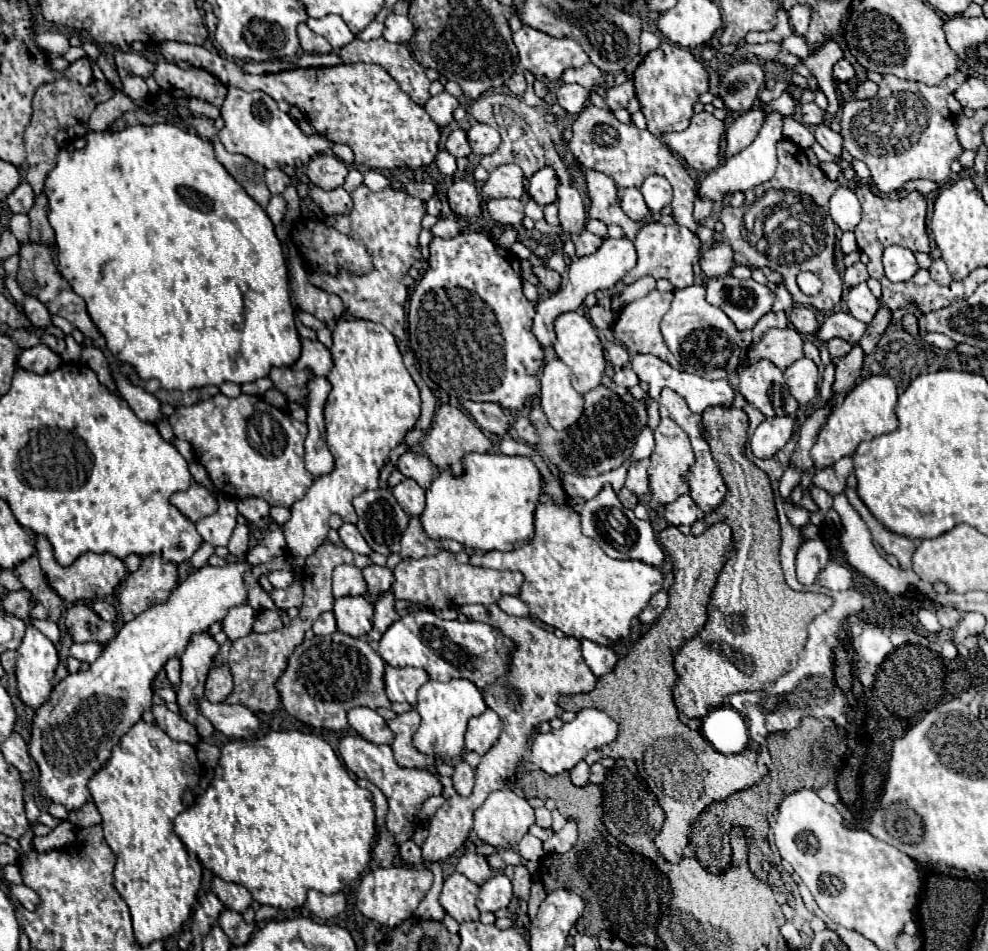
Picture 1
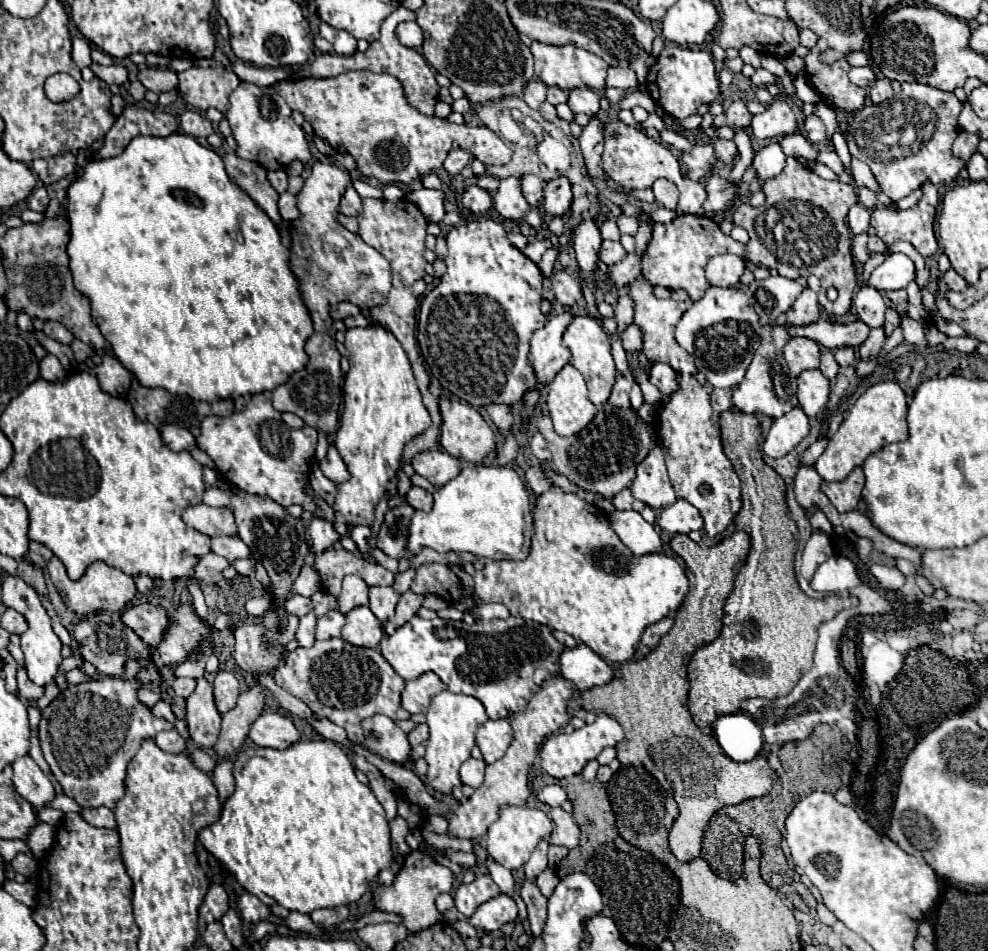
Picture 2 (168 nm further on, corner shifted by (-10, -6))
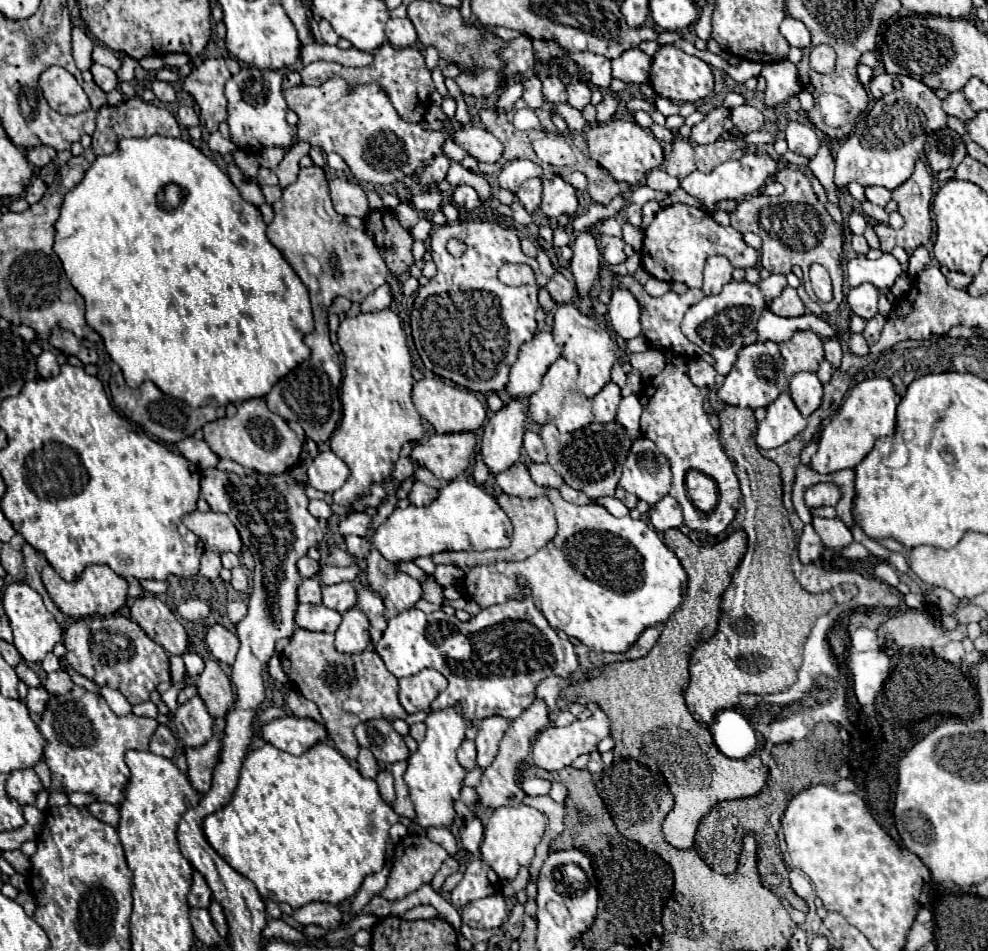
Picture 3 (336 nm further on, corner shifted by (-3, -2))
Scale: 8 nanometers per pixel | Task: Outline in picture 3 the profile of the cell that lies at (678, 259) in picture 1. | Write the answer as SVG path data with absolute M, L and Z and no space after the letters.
M684 203L662 207L650 227L644 231L642 267L652 277L668 283L680 281L688 287L702 287L702 269L712 253L724 253L724 257L728 257L728 261L738 269L750 269L758 263L756 249L752 249L744 241L740 231L732 227L722 227L712 219L710 213L704 213L704 209Z

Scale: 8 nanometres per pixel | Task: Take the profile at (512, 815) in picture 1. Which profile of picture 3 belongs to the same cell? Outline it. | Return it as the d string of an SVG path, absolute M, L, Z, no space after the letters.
M528 805L494 809L494 813L490 815L490 819L484 827L484 841L480 845L482 859L496 871L496 875L500 879L512 881L518 875L520 867L532 863L534 849L542 839L546 823L548 823L548 819L540 811L536 811Z

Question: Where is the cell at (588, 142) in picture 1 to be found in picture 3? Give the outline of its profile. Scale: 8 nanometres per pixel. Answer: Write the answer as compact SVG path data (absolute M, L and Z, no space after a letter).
M614 117L612 121L590 127L586 131L586 143L588 143L588 155L592 159L596 159L616 181L626 181L630 185L632 181L636 181L638 185L650 169L660 167L664 161L664 153L658 139L650 131L644 131L638 123L628 119Z

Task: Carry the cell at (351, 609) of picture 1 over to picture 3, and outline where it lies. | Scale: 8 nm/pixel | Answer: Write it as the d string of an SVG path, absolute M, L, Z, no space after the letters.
M348 609L336 631L336 649L340 653L362 653L370 645L368 617L360 609Z

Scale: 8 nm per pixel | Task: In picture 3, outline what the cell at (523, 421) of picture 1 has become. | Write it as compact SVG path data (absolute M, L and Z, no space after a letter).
M536 431L524 433L524 449L532 463L546 463L546 449L544 449L544 443Z

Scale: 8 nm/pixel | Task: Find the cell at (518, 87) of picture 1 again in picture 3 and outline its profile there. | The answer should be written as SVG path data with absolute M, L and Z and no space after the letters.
M530 77L530 79L524 79L524 95L522 99L526 101L528 107L532 109L538 109L544 105L544 97L542 97L542 83L538 77Z

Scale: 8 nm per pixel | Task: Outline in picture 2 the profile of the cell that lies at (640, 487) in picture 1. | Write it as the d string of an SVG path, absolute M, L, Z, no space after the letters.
M653 447L651 453L637 465L637 477L631 485L635 499L647 503L653 509L663 509L675 503L675 491L667 477L665 457L661 447Z

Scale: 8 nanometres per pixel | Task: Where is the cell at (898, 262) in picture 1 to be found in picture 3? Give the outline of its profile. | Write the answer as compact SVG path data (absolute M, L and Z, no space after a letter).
M884 253L880 259L868 259L866 255L858 255L854 259L848 259L846 275L850 287L856 287L860 283L872 283L878 289L888 289L892 287L896 277L902 275L902 267L888 253Z

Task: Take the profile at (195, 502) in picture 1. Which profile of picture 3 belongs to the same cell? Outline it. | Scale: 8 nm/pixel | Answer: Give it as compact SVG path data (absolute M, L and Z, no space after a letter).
M194 511L184 517L184 525L204 541L206 549L218 555L226 551L232 551L236 555L242 553L242 539L226 513Z

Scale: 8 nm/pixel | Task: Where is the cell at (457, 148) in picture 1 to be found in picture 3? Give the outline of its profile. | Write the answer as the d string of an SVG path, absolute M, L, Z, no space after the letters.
M444 153L436 155L436 157L434 157L434 161L432 161L430 165L426 165L426 167L422 169L422 173L418 175L420 185L422 185L422 187L434 187L434 185L438 185L438 183L446 177L448 167L450 167L448 157L446 157Z

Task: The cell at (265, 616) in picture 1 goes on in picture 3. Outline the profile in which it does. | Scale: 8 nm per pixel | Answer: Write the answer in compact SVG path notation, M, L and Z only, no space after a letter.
M310 577L308 581L304 581L298 587L298 601L300 603L322 603L322 595L320 595L320 583L316 577Z

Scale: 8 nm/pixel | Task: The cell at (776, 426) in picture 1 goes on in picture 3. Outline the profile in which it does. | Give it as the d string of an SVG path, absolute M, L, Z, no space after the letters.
M780 393L776 401L766 407L766 417L758 423L756 445L760 449L774 449L788 443L806 427L806 419L796 409L788 393Z

